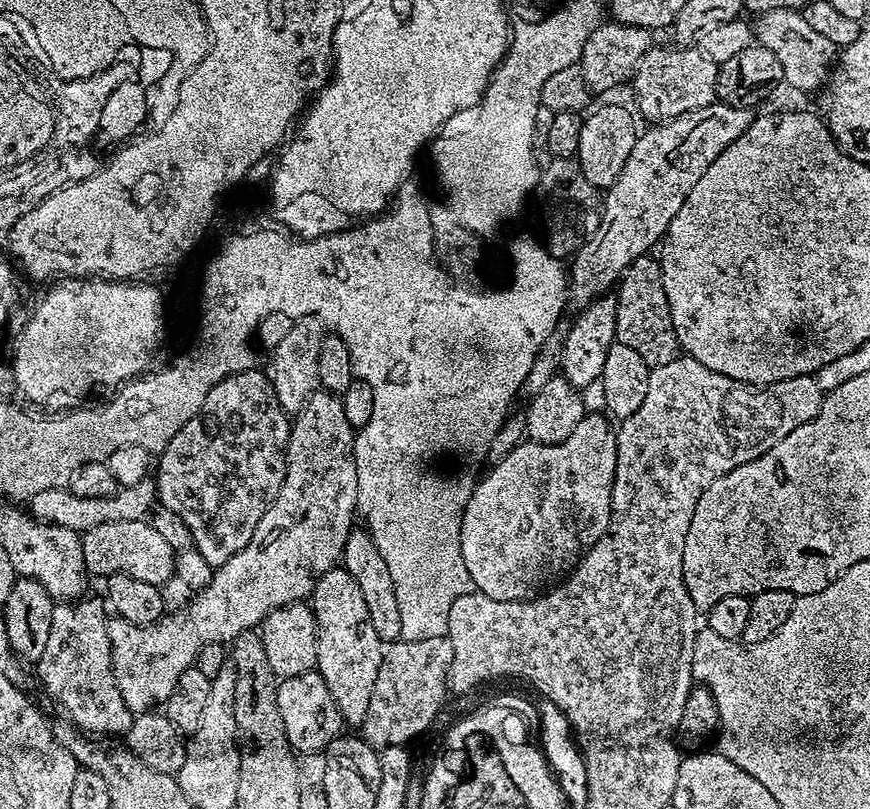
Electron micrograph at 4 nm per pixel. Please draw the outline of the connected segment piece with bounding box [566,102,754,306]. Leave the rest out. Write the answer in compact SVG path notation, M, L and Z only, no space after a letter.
M717 102L701 109L698 116L680 116L652 126L649 132L641 131L624 171L607 189L608 197L603 197L607 220L599 233L595 251L583 251L571 261L567 299L579 306L587 306L611 293L612 283L615 280L617 283L624 271L651 249L648 248L651 244L665 239L672 219L682 210L690 190L698 186L702 174L710 170L718 154L746 134L753 119L751 107L741 108Z

